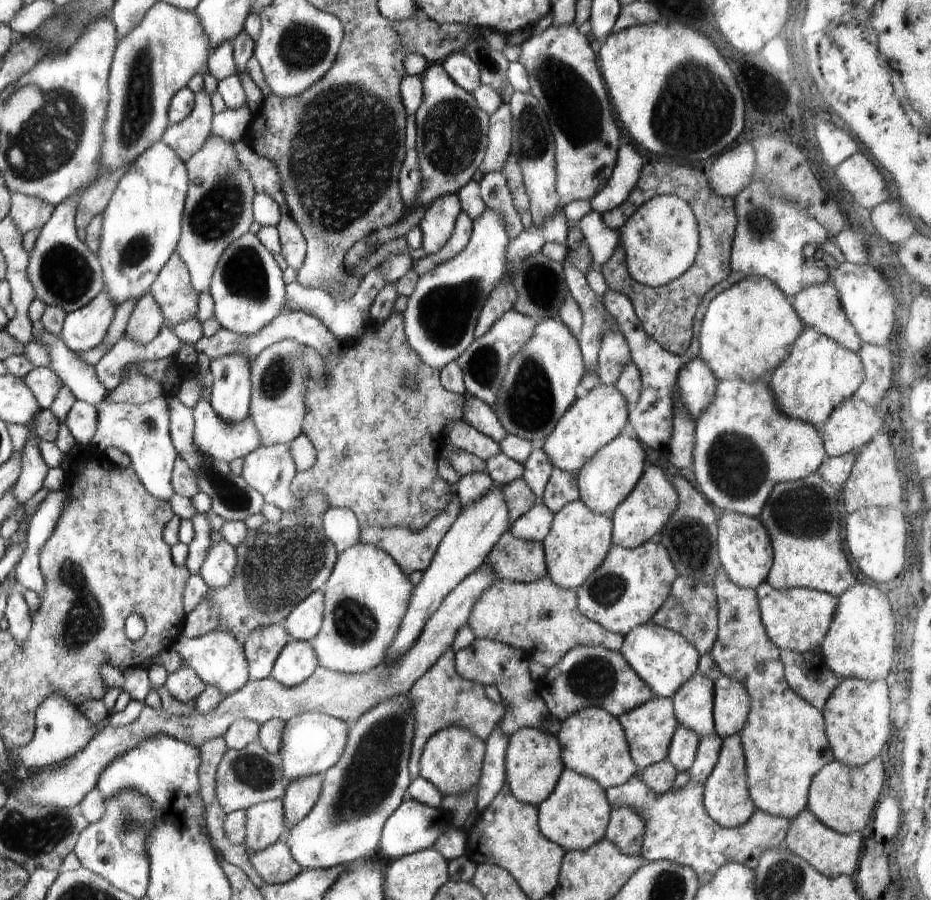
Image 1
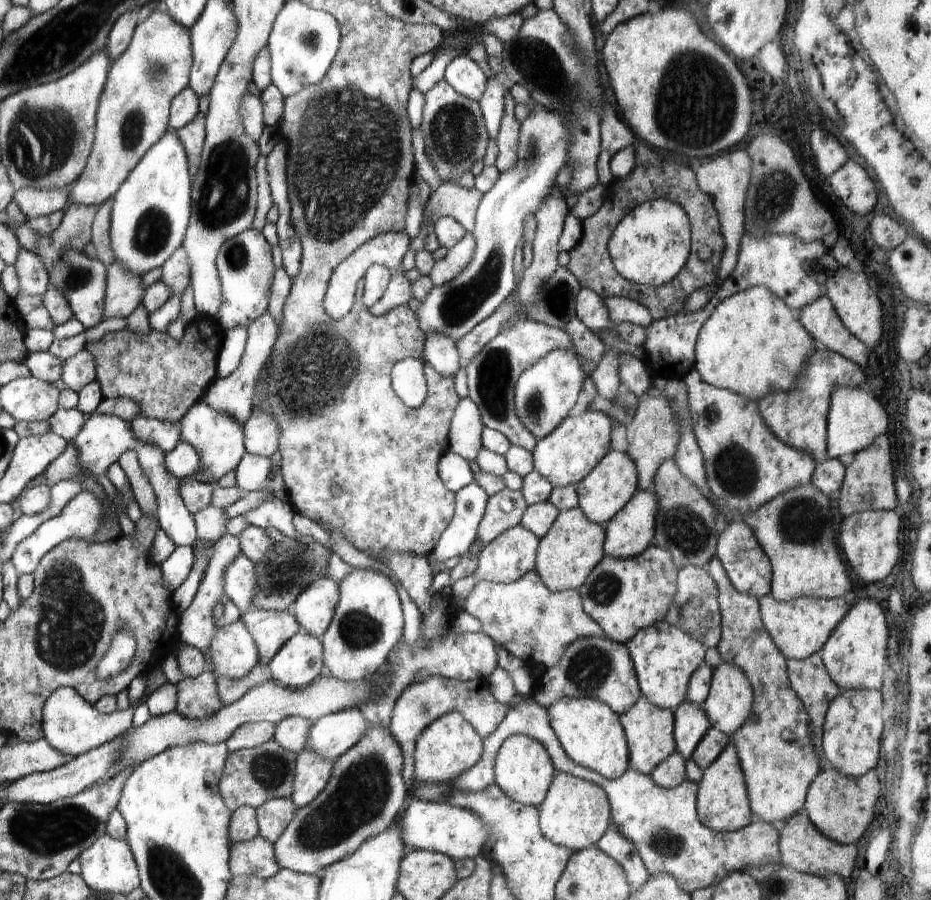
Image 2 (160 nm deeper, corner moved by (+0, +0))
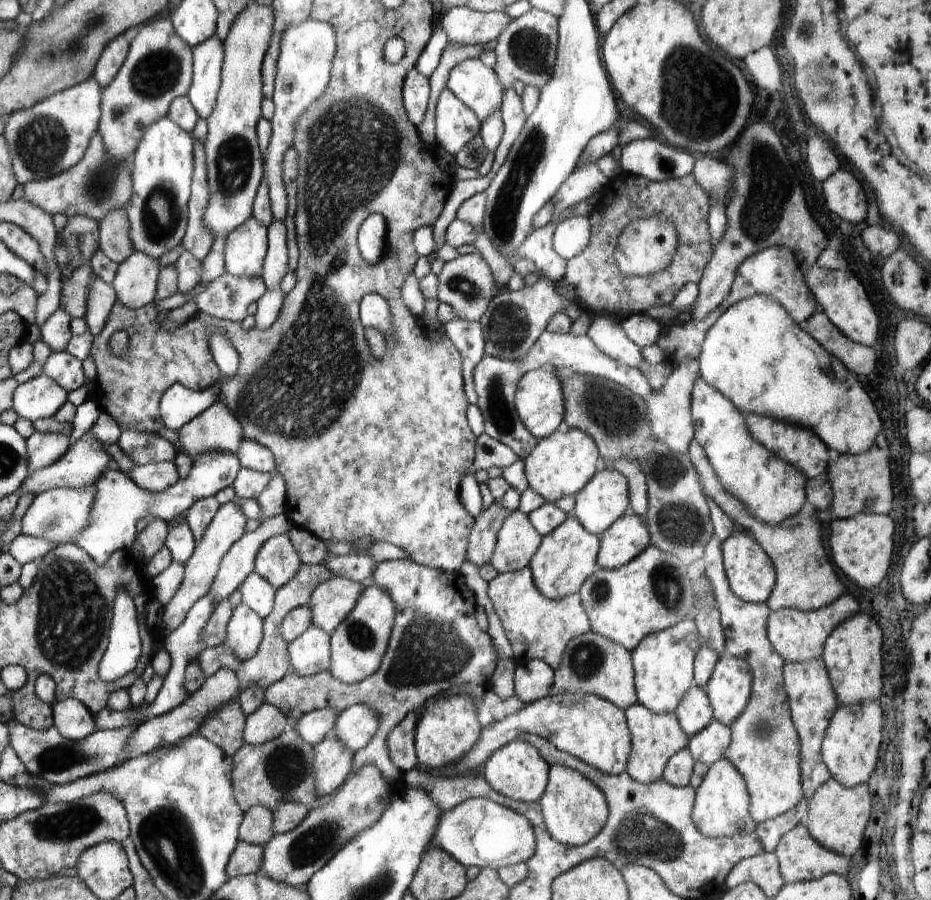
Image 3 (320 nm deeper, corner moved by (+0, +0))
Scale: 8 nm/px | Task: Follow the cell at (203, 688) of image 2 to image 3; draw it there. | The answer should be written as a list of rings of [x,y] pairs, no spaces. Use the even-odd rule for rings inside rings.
[[[230,701],[205,719],[198,734],[205,736],[227,755],[233,757],[245,744],[243,730],[246,717],[239,702]]]

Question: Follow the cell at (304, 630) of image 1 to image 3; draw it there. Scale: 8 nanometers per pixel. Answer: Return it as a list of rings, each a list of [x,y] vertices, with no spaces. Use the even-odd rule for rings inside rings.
[[[332,577],[316,587],[310,605],[314,624],[331,635],[356,606],[364,584],[348,577]]]

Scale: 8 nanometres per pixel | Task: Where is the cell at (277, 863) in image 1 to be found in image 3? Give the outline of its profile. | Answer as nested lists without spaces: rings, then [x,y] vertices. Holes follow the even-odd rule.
[[[239,840],[227,864],[227,877],[231,879],[240,875],[260,872],[263,852],[262,845]]]

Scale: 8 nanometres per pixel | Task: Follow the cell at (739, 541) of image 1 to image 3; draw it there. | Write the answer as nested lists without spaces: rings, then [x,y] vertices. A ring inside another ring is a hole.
[[[737,529],[721,543],[725,575],[732,592],[749,603],[765,603],[775,585],[775,568],[772,559],[764,552],[750,533]]]

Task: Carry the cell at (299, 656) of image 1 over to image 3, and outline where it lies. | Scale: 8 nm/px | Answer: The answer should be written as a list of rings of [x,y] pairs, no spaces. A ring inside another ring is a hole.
[[[316,624],[310,625],[287,647],[290,670],[310,676],[331,667],[331,635]]]

